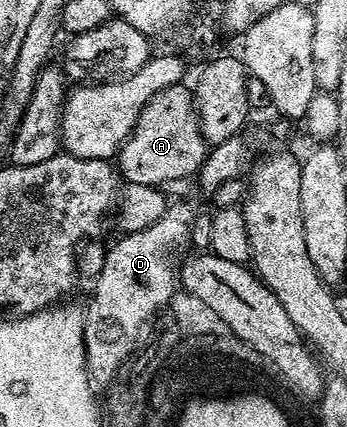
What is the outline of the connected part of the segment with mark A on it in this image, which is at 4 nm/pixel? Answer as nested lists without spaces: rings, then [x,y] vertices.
[[[187,84],[171,85],[158,95],[154,95],[142,107],[142,115],[138,115],[138,123],[134,123],[132,133],[124,140],[118,154],[118,172],[127,184],[146,184],[167,187],[171,181],[180,181],[183,177],[199,174],[202,163],[208,155],[209,144],[204,140],[200,130],[200,119],[196,109],[194,93]]]

